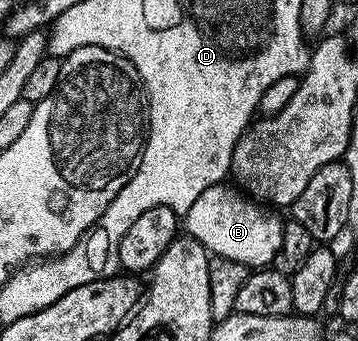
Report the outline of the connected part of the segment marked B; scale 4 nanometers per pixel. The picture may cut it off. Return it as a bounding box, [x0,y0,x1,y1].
[183,183,285,270]

